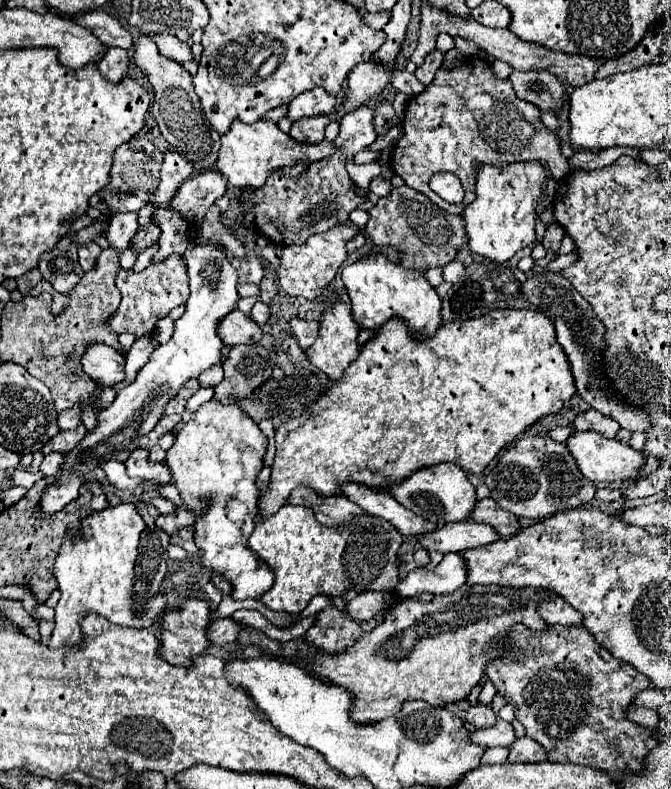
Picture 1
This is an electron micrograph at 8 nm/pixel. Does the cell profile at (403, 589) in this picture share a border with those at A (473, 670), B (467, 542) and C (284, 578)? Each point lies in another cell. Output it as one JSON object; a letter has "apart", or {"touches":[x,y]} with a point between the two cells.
{"A":{"touches":[451,591]},"B":{"touches":[452,551]},"C":{"touches":[397,583]}}

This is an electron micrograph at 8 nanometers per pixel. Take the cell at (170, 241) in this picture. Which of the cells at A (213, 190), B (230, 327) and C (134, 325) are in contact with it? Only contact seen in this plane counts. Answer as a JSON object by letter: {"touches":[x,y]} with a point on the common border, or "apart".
{"A":{"touches":[182,215]},"B":"apart","C":{"touches":[166,259]}}

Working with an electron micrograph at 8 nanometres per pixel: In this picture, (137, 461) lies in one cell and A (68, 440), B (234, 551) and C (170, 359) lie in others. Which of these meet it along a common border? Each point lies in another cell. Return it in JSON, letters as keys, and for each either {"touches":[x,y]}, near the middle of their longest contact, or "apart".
{"A":"apart","B":{"touches":[167,467]},"C":{"touches":[130,453]}}

